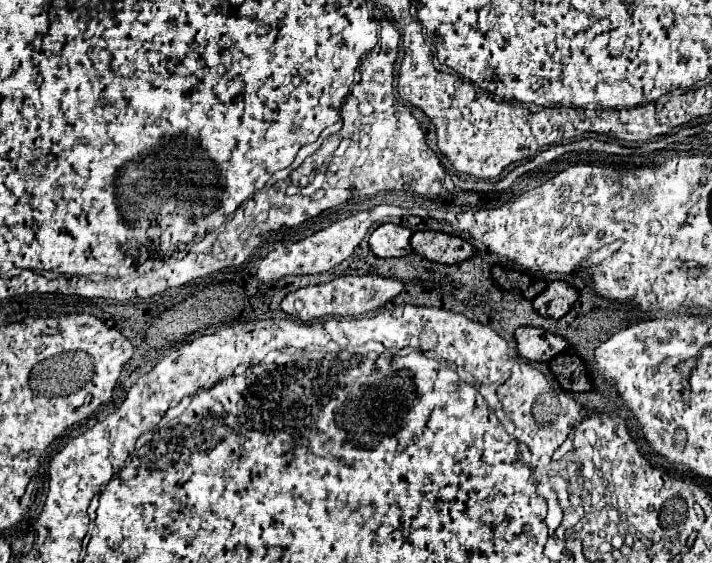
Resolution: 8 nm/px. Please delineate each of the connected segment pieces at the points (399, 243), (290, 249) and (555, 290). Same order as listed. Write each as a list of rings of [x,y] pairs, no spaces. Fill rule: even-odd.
[[[385,223],[371,233],[369,247],[377,257],[403,257],[411,253],[409,237],[411,231],[407,227]]]
[[[321,229],[315,231],[315,235],[309,235],[301,241],[289,243],[277,251],[271,251],[257,269],[257,279],[263,283],[271,283],[271,281],[279,281],[287,275],[309,275],[309,273],[325,273],[329,269],[333,269],[335,265],[339,265],[343,259],[347,259],[355,247],[361,243],[361,239],[365,237],[367,231],[363,229]]]
[[[563,281],[551,283],[541,295],[533,299],[533,309],[551,319],[561,319],[577,299],[577,291]]]

